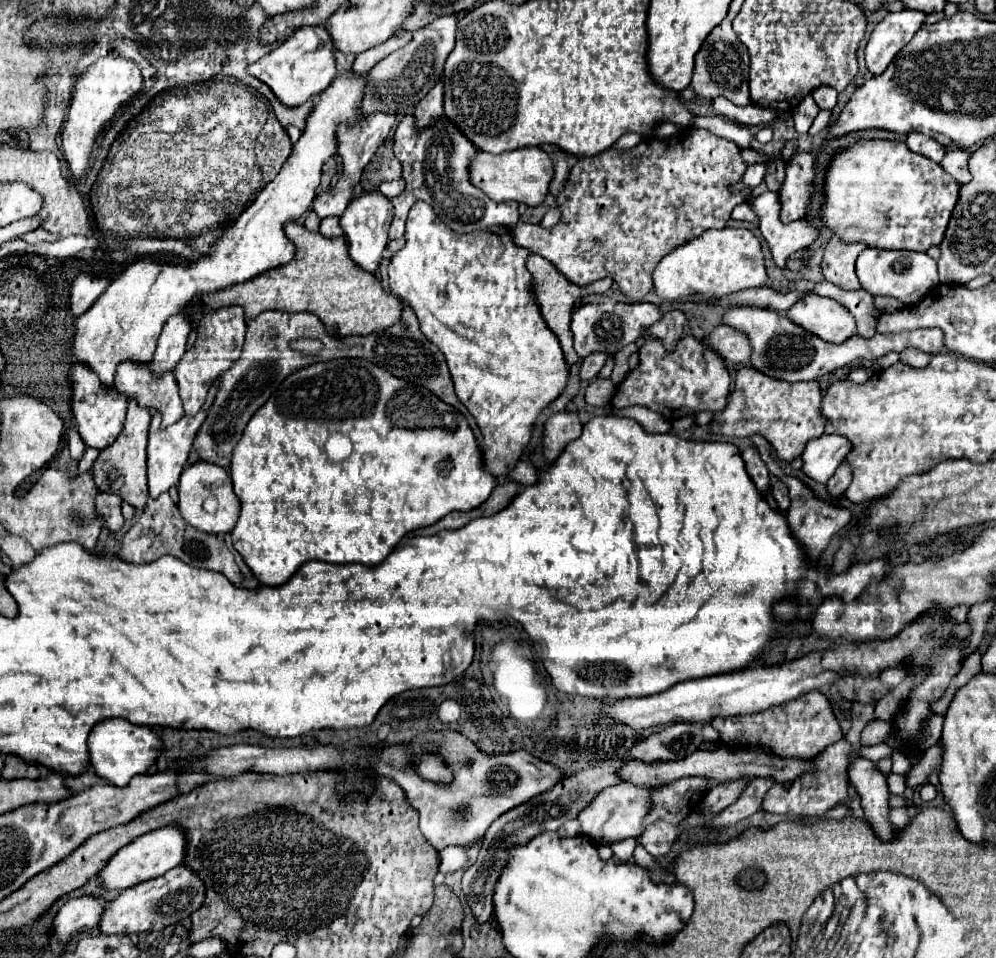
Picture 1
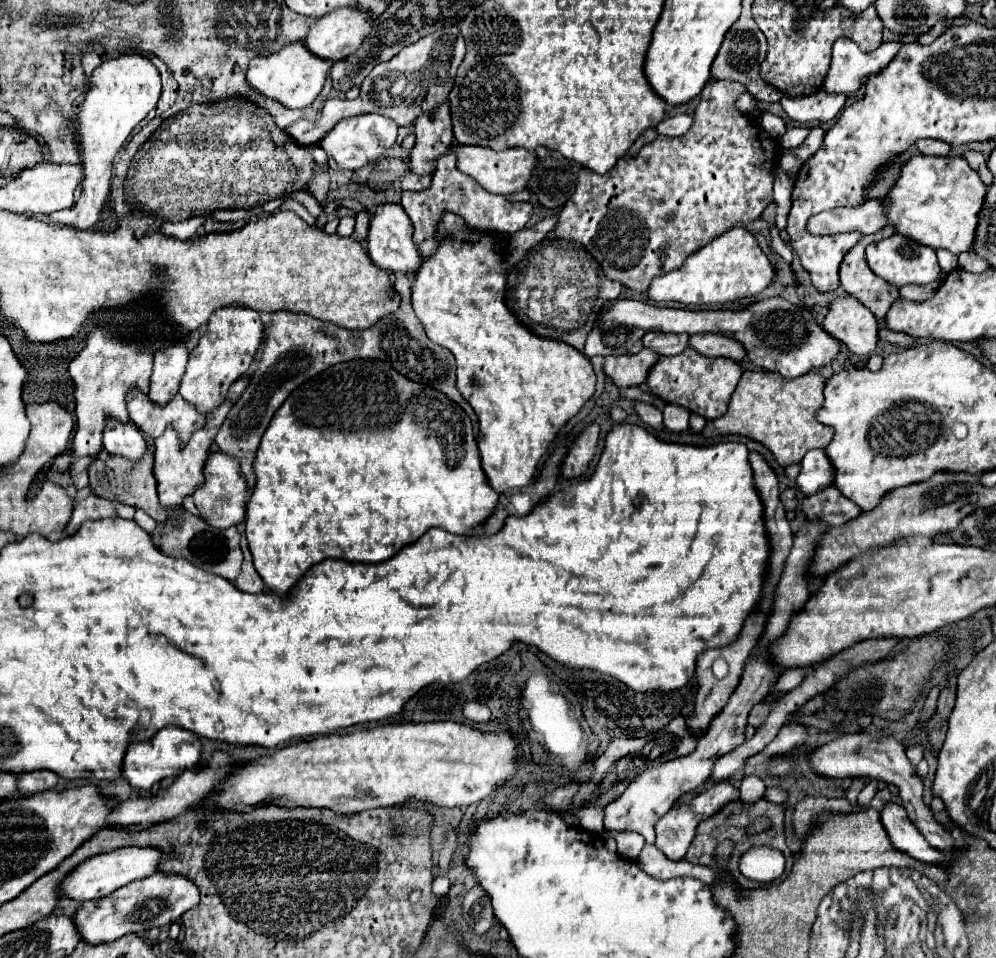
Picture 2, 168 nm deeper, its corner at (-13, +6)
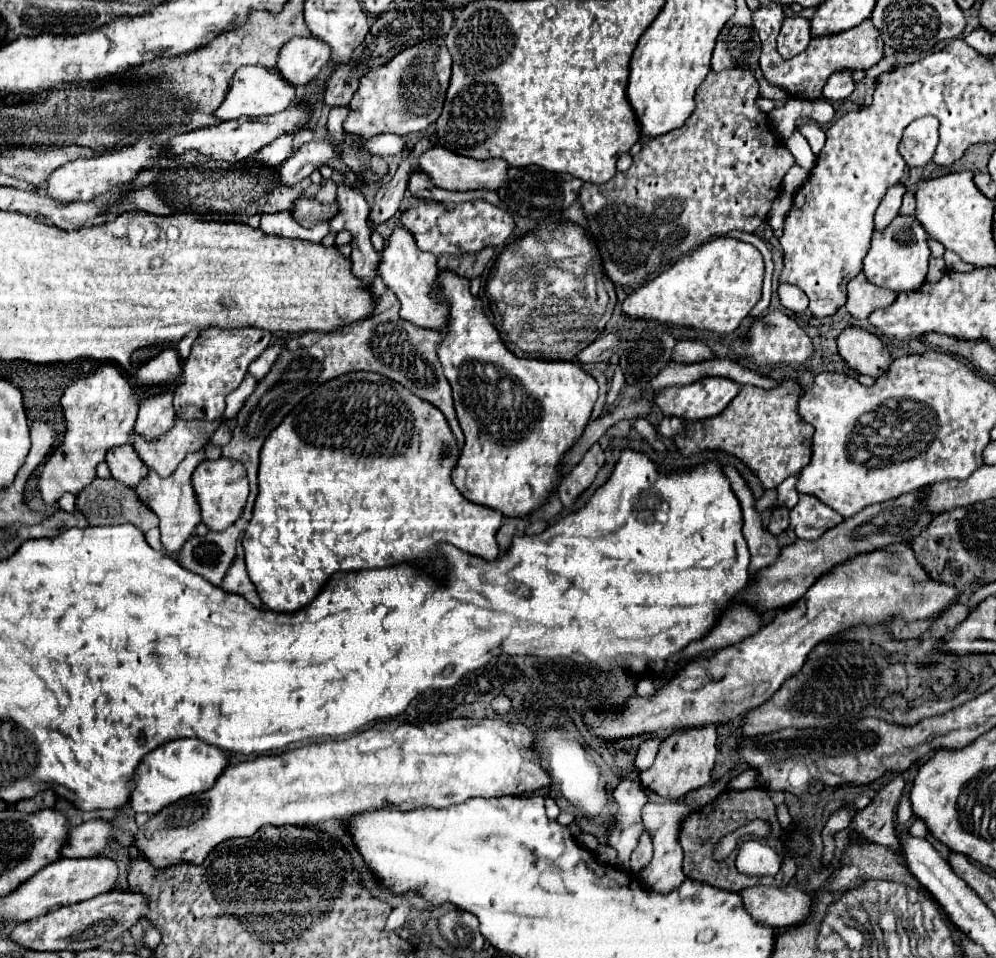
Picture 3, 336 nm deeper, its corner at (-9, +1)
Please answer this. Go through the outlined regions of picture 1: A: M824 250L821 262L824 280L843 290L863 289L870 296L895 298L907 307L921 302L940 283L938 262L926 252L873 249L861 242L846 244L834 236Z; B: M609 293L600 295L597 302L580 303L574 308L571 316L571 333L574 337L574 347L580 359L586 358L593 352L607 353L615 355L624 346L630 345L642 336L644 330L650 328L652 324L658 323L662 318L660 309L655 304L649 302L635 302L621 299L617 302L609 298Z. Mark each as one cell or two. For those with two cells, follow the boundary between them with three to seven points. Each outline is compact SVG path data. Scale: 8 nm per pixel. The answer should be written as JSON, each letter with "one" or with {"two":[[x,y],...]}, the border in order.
{"A":{"two":[[867,247],[856,257],[855,261],[856,278],[861,288]]},"B":"one"}

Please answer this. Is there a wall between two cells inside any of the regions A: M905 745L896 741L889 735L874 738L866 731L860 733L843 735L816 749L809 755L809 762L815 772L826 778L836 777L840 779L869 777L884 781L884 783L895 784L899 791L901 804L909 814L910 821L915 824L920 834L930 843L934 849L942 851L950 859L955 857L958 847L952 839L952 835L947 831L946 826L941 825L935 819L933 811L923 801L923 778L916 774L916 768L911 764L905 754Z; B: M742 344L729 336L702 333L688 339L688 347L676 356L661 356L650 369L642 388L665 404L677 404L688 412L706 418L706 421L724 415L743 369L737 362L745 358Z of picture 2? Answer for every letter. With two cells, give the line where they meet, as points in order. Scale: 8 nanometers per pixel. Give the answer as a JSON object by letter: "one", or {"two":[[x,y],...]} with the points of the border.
{"A":"one","B":{"two":[[688,347],[708,357],[727,357],[736,361]]}}

